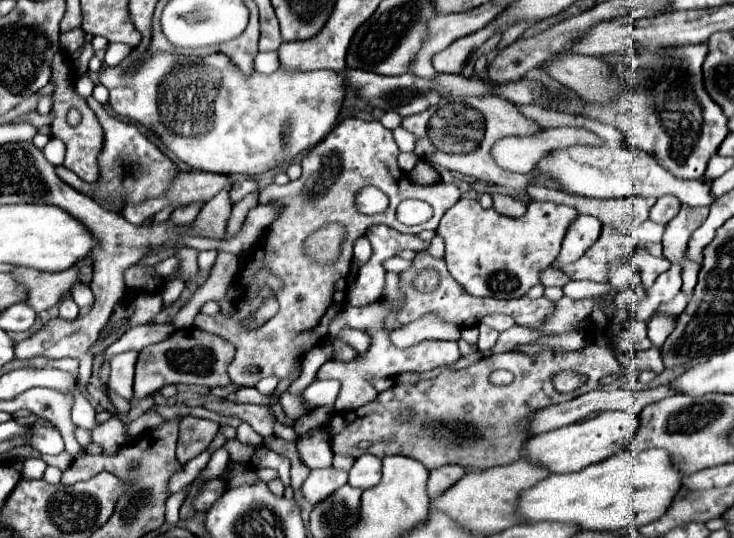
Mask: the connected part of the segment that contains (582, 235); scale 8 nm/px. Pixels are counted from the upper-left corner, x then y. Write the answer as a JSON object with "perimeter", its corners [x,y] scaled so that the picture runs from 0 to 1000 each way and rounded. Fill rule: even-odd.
{"perimeter":[[[787,400],[785,411],[777,418],[768,448],[766,448],[766,467],[752,489],[755,500],[766,500],[774,489],[787,485],[817,441],[817,411],[804,400]]]}

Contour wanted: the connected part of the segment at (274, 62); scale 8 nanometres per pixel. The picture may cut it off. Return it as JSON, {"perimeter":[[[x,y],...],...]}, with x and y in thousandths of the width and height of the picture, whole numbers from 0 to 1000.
{"perimeter":[[[371,95],[371,99],[351,99],[351,106],[346,110],[346,128],[351,132],[351,136],[360,136],[360,139],[365,139],[365,136],[373,136],[379,125],[381,125],[381,113],[379,113],[379,102],[376,102],[376,95]]]}

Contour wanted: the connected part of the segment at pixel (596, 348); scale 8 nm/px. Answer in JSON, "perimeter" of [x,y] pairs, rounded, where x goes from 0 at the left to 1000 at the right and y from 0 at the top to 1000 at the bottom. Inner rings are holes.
{"perimeter":[[[812,619],[812,626],[809,626],[809,630],[807,630],[807,634],[804,634],[804,638],[801,638],[801,641],[798,641],[798,645],[796,645],[793,652],[782,652],[782,656],[749,656],[749,652],[738,652],[738,656],[733,656],[733,660],[728,660],[728,664],[725,664],[725,660],[714,660],[714,656],[706,656],[706,652],[698,652],[698,656],[684,656],[684,660],[670,660],[670,664],[662,664],[662,667],[654,667],[651,675],[646,675],[646,678],[640,678],[640,682],[632,682],[632,686],[602,686],[602,690],[599,690],[599,693],[597,693],[597,697],[594,697],[591,704],[578,704],[578,708],[569,708],[569,712],[540,712],[540,716],[534,716],[531,723],[526,723],[526,727],[515,730],[515,738],[512,738],[512,742],[510,742],[507,749],[496,753],[493,760],[485,760],[485,764],[471,764],[471,768],[455,768],[455,771],[450,771],[450,779],[447,779],[447,786],[444,786],[441,794],[444,794],[444,805],[447,805],[447,812],[450,812],[450,831],[452,831],[452,842],[466,842],[466,846],[477,846],[477,849],[488,853],[488,849],[490,849],[490,835],[488,835],[488,831],[482,831],[482,823],[488,823],[488,820],[504,820],[507,827],[504,827],[501,842],[512,846],[515,853],[520,853],[523,846],[553,846],[553,849],[561,849],[561,853],[572,857],[572,861],[575,861],[575,864],[578,864],[578,868],[580,868],[583,875],[589,875],[589,872],[597,872],[597,868],[602,868],[602,864],[610,864],[610,861],[619,861],[619,864],[629,864],[629,868],[643,868],[643,872],[654,872],[654,875],[659,875],[659,872],[668,872],[668,868],[678,868],[678,864],[695,864],[695,861],[700,861],[700,857],[706,857],[706,853],[711,849],[711,831],[714,831],[714,823],[717,823],[717,820],[722,816],[722,805],[717,805],[717,786],[722,783],[722,771],[725,771],[725,768],[730,768],[730,764],[736,764],[736,760],[741,760],[741,757],[749,757],[749,753],[757,753],[757,749],[768,749],[768,745],[777,745],[777,742],[782,742],[782,738],[787,738],[787,734],[793,734],[793,730],[801,730],[801,727],[809,727],[809,723],[823,723],[823,719],[820,719],[820,716],[817,716],[815,708],[817,708],[820,701],[826,701],[826,697],[839,697],[839,701],[845,701],[845,697],[847,697],[847,686],[845,686],[845,675],[839,671],[839,664],[837,664],[834,649],[831,649],[831,645],[828,645],[828,641],[823,638],[820,623],[817,623],[817,619]],[[676,686],[689,686],[689,690],[698,690],[698,693],[700,693],[700,708],[698,708],[695,716],[689,716],[689,719],[673,719],[673,716],[670,716],[670,712],[665,708],[665,701],[668,701],[668,693],[670,693],[670,690],[676,690]],[[763,690],[782,690],[782,693],[790,693],[790,697],[798,697],[798,701],[801,701],[801,712],[798,712],[796,719],[790,719],[787,727],[782,727],[782,730],[774,730],[774,734],[768,734],[768,730],[760,730],[760,727],[755,723],[755,716],[752,716],[752,701],[755,701],[755,697],[760,697]],[[548,760],[561,760],[561,764],[564,764],[561,779],[556,779],[556,783],[545,783],[545,779],[542,779],[542,771],[545,771],[545,764],[548,764]],[[706,768],[708,768],[708,771],[714,771],[711,779],[714,779],[714,805],[717,805],[717,809],[708,809],[708,805],[706,805],[706,779],[708,779],[708,775],[706,775]]]}

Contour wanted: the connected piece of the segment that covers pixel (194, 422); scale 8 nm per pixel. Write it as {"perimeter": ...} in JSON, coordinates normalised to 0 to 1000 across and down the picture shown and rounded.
{"perimeter":[[[262,771],[248,775],[245,779],[243,835],[240,835],[243,857],[253,861],[262,849],[267,849],[270,842],[275,842],[289,823],[297,797],[300,797],[300,790],[294,783],[275,779],[275,775],[262,775]]]}

